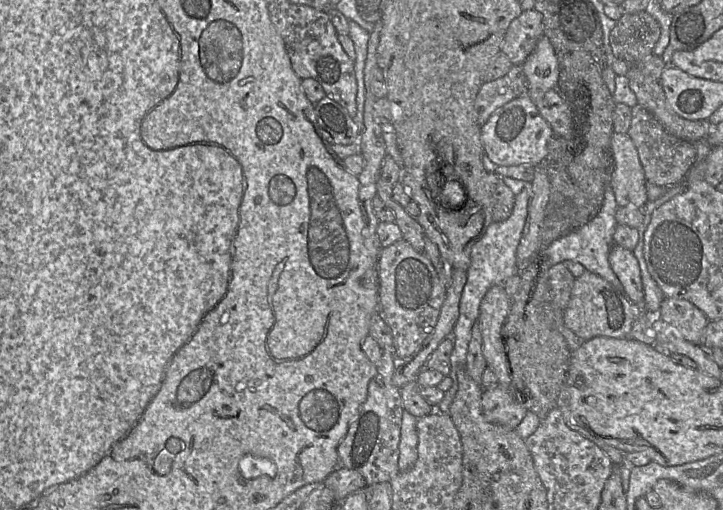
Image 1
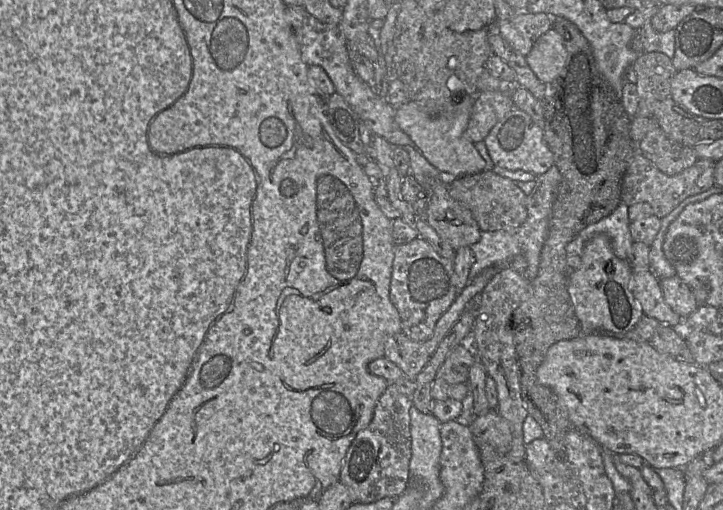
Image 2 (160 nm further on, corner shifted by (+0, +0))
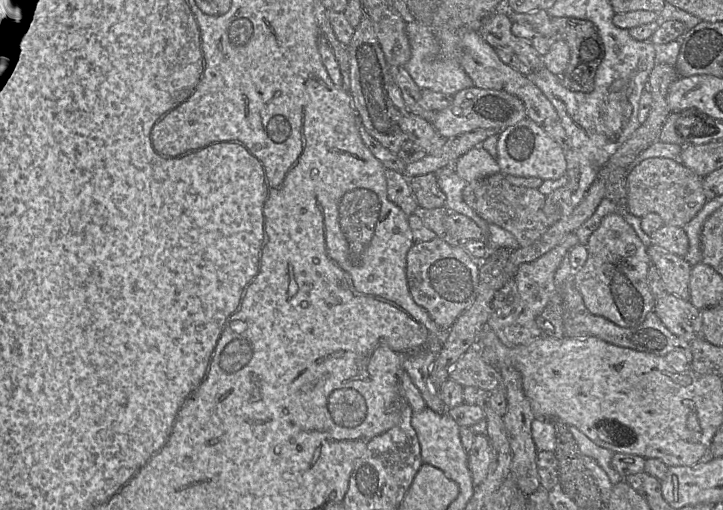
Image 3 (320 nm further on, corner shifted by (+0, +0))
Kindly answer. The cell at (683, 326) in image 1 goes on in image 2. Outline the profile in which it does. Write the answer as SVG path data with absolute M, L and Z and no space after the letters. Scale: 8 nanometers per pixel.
M677 275L661 279L659 283L665 302L683 320L698 308L691 288Z

